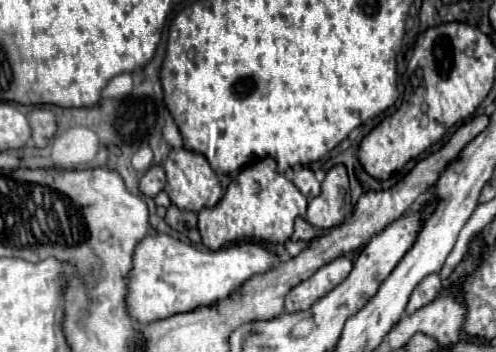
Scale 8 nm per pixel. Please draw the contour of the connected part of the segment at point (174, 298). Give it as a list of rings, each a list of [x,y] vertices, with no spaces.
[[[149,233],[139,241],[133,253],[131,273],[127,273],[127,309],[137,323],[145,325],[175,313],[191,311],[197,305],[211,305],[227,297],[235,287],[255,273],[263,273],[277,257],[257,243],[227,245],[219,251],[197,249],[163,233]]]

